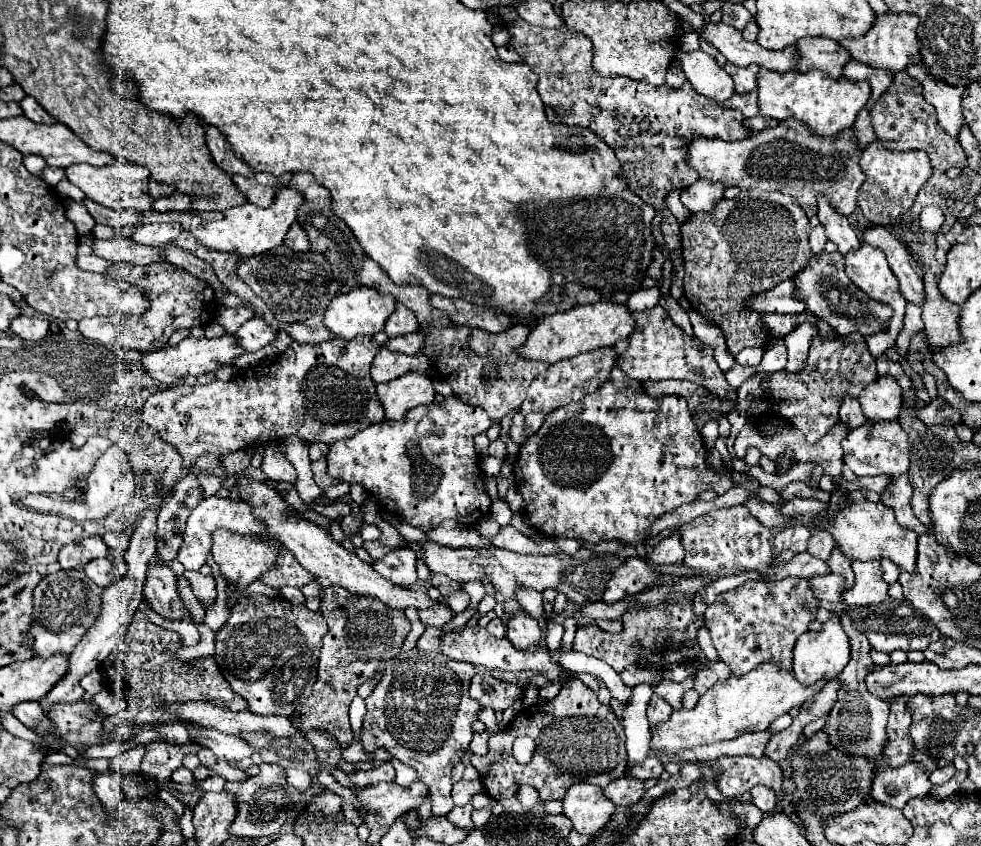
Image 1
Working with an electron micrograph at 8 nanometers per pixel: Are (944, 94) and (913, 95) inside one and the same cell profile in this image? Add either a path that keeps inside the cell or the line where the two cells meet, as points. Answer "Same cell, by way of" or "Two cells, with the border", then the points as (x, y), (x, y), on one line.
Two cells, with the border (906, 71), (911, 77), (922, 83), (925, 99), (936, 109), (940, 128), (951, 137), (958, 139)

